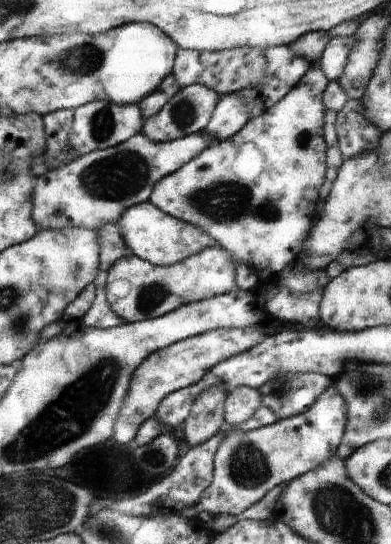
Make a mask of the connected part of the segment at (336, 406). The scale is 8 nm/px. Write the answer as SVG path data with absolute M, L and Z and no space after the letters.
M333 384L310 409L248 432L232 429L218 445L212 484L202 491L199 510L212 516L240 516L266 492L310 472L338 453L348 420L348 406Z

